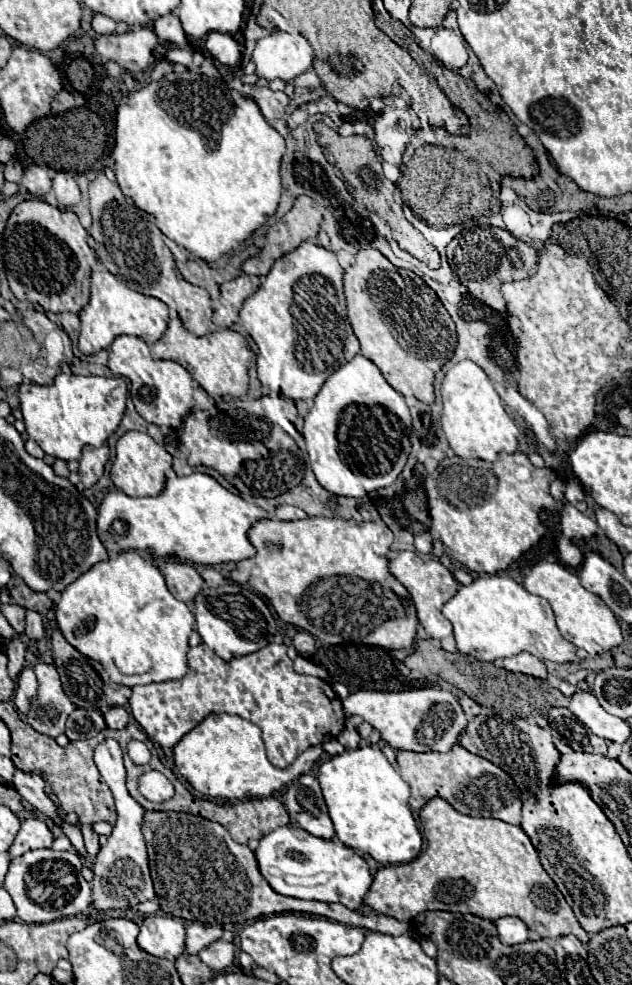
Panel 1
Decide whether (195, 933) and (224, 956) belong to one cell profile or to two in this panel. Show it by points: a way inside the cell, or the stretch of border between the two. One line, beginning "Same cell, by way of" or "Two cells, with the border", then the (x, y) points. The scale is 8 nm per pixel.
Two cells, with the border (198, 955), (204, 948), (222, 939)

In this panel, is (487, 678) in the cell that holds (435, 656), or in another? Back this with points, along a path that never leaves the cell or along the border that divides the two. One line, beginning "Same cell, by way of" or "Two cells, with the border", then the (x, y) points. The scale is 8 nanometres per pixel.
Same cell, by way of (467, 683)

